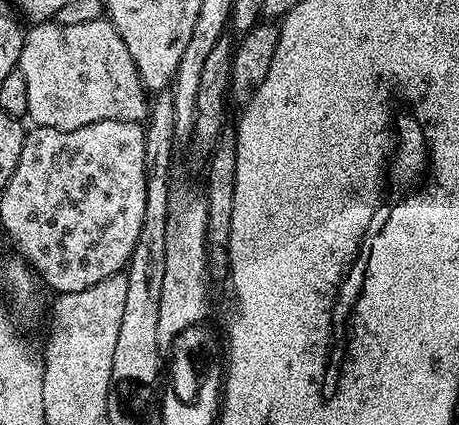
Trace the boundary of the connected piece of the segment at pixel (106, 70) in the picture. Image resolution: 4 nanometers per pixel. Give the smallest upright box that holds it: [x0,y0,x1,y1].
[19,19,147,133]

